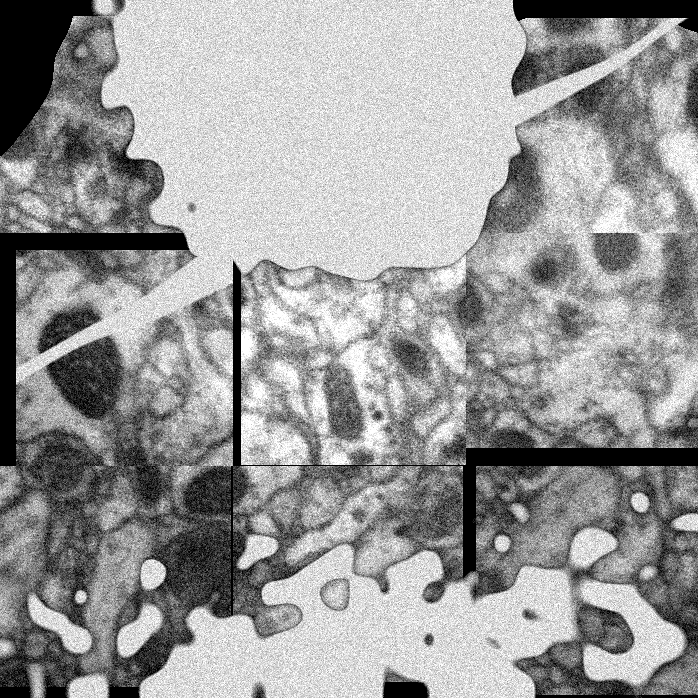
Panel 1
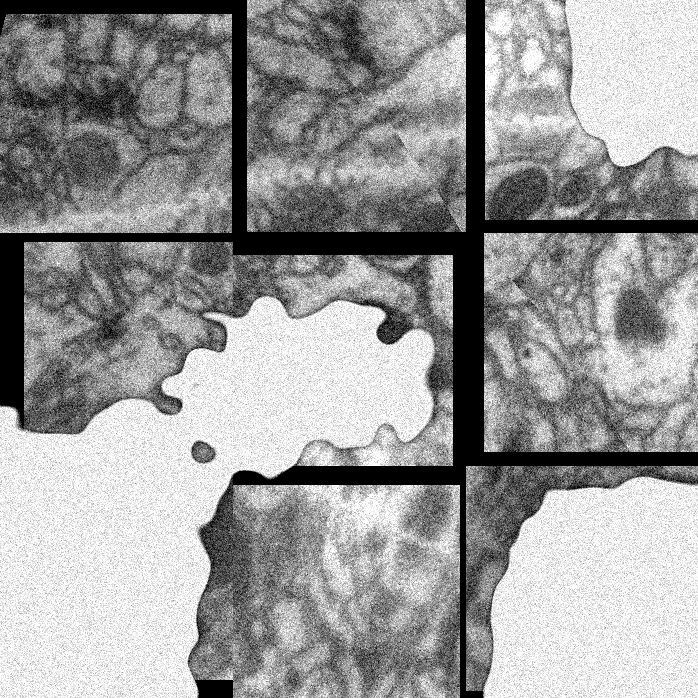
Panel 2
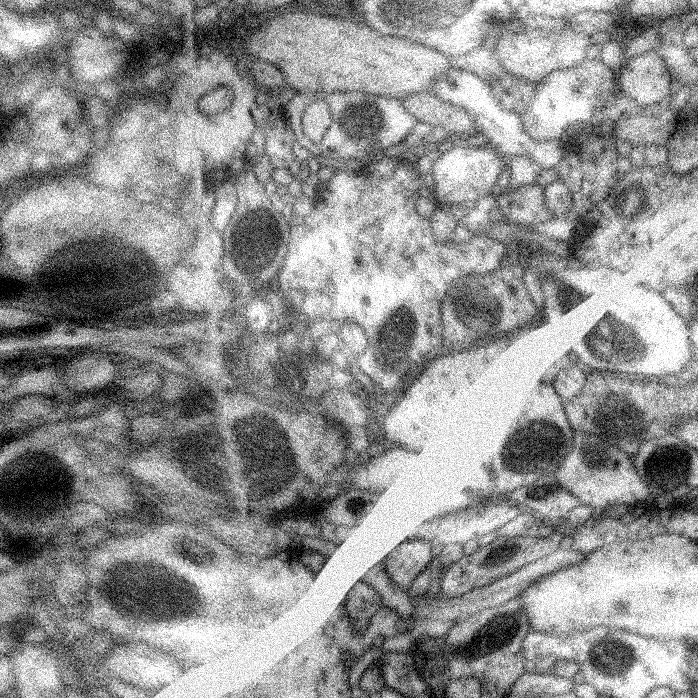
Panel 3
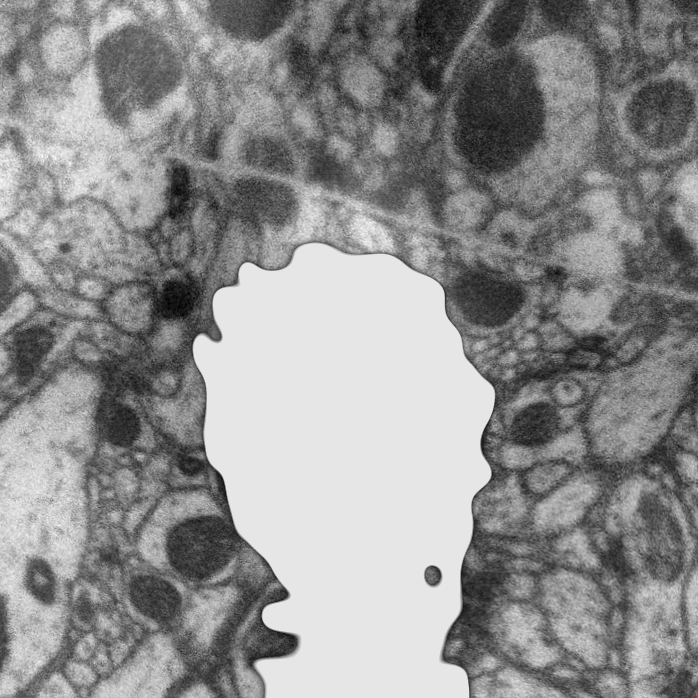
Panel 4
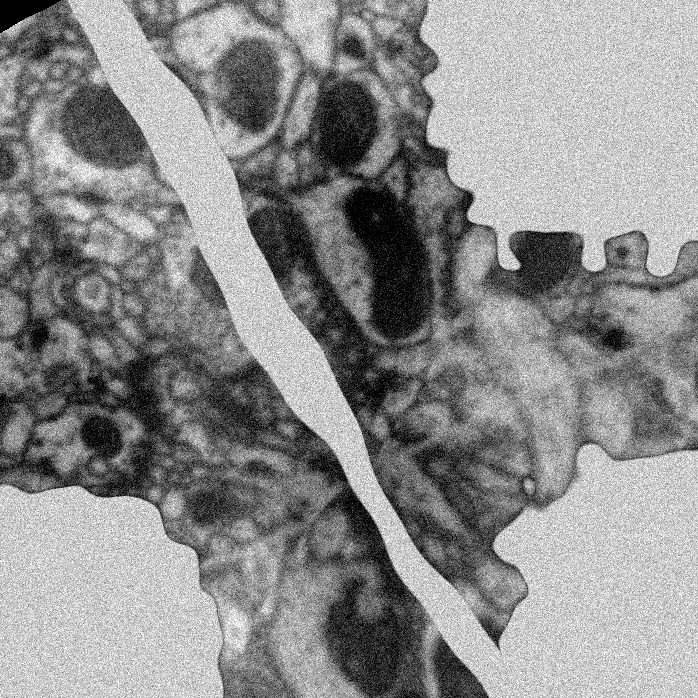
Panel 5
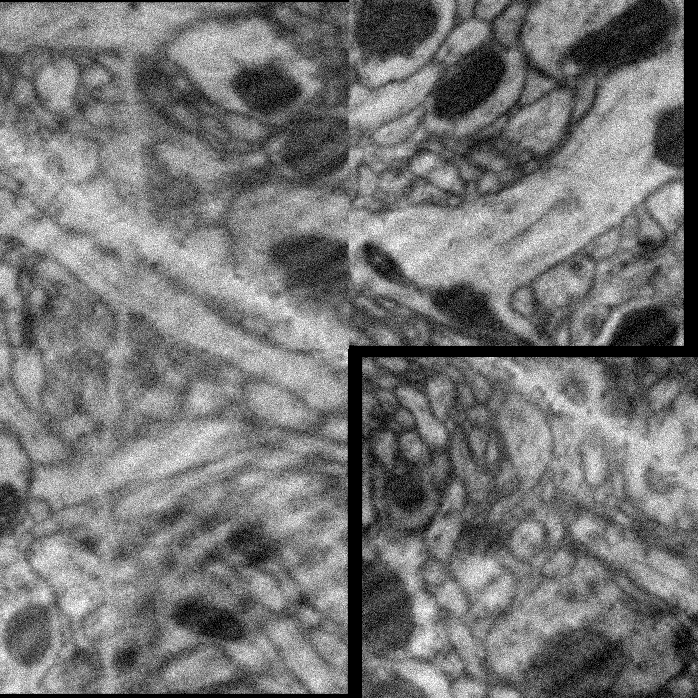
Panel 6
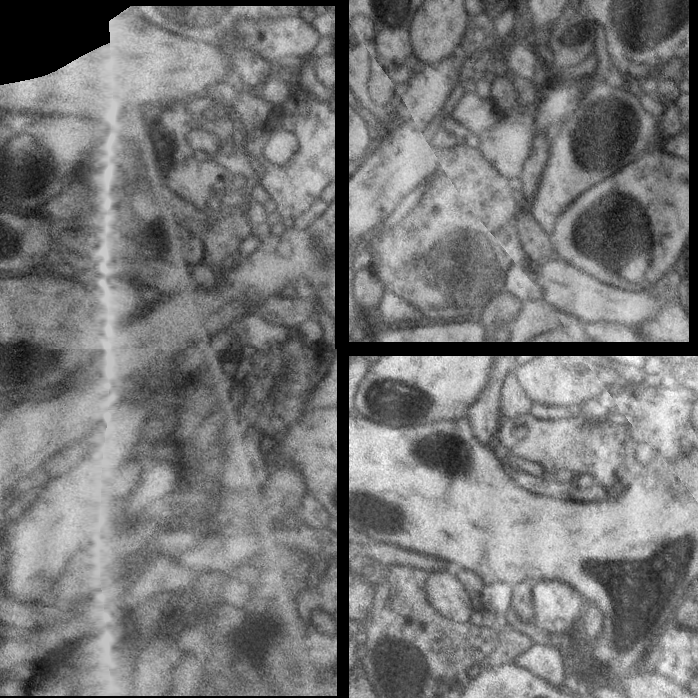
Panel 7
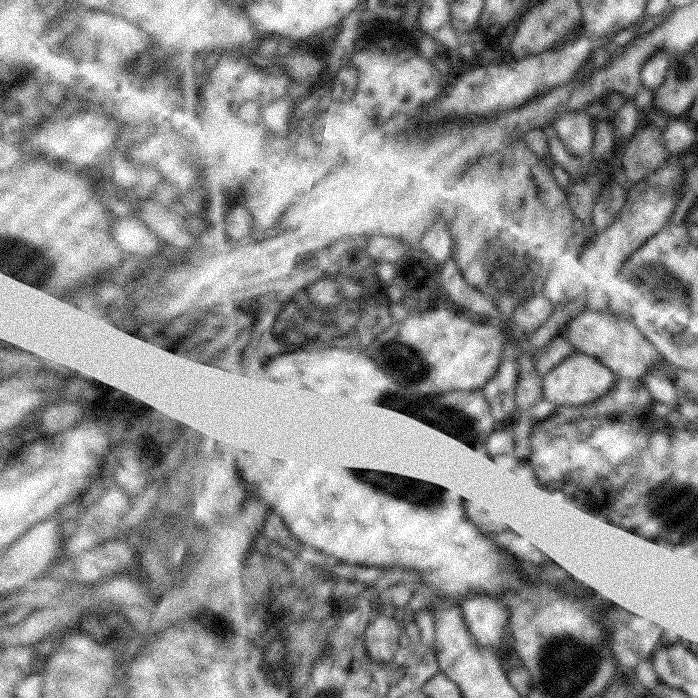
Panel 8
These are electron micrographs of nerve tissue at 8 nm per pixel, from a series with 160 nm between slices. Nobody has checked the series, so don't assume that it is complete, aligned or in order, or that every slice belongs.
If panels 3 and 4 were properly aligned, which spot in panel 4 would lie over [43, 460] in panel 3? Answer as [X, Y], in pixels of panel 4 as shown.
[269, 16]

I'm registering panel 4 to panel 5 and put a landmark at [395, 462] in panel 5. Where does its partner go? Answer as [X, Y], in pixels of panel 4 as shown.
[412, 215]

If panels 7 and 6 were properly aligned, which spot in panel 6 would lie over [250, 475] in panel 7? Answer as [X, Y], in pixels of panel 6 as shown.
[104, 441]

